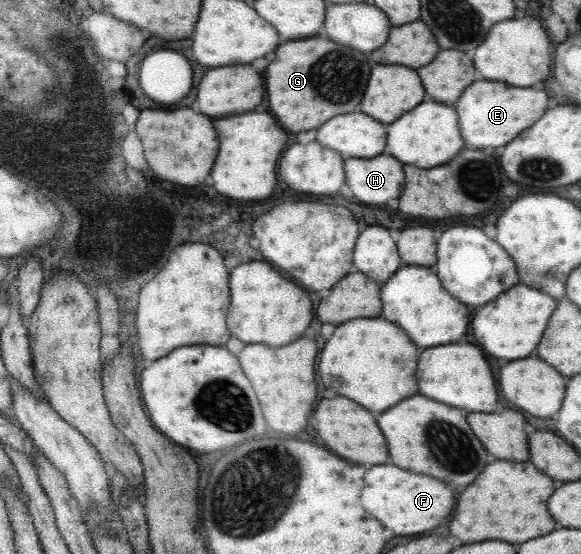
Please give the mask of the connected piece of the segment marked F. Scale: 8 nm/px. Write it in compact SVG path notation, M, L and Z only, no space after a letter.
M378 464L364 472L360 502L364 510L370 512L384 528L392 530L396 536L410 536L436 528L440 520L450 514L454 506L454 496L452 490L436 478L400 470L392 464Z

